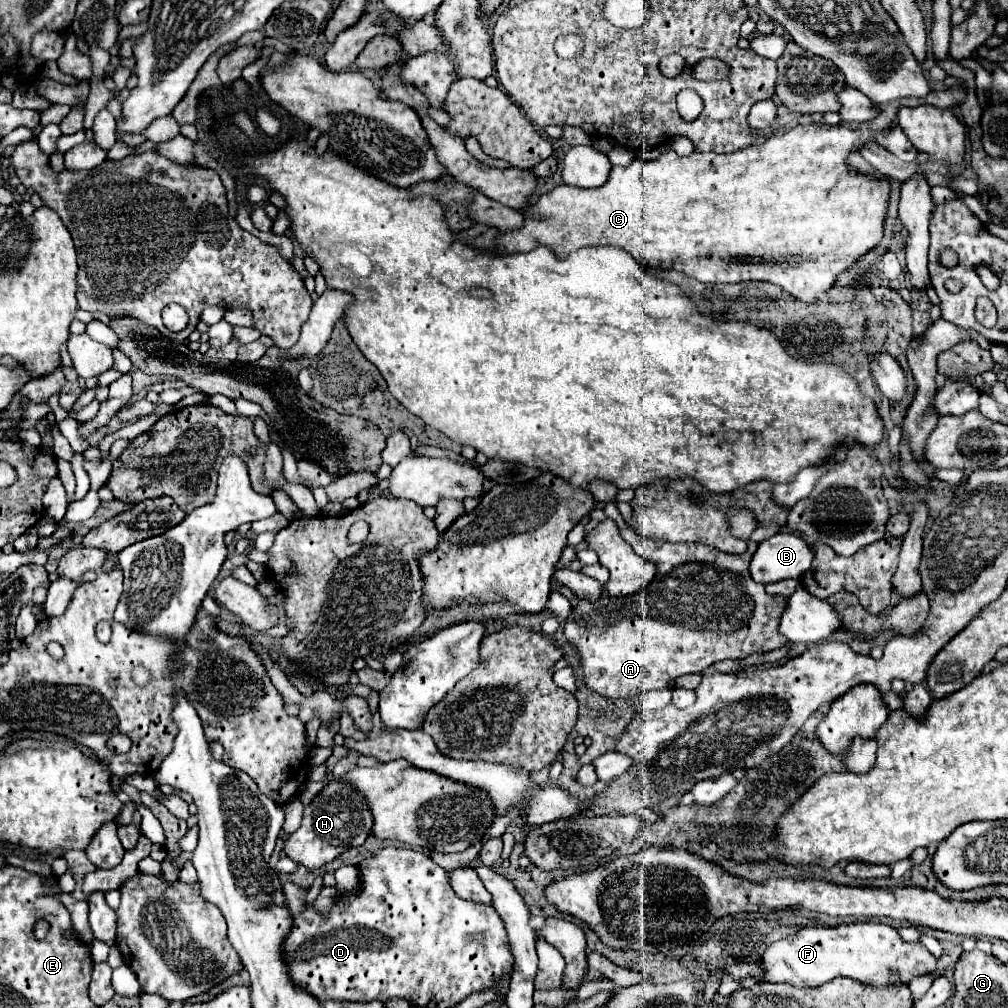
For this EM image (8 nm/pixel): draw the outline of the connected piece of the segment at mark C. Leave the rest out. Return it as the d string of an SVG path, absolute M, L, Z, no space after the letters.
M892 102L888 106L880 108L880 116L876 116L874 120L866 122L866 124L836 124L836 126L828 126L828 124L812 123L808 126L798 124L796 128L784 132L784 134L772 134L770 138L766 138L762 144L752 144L740 152L732 152L732 154L716 154L716 152L692 152L690 156L678 156L670 146L662 148L662 156L658 160L650 160L644 162L640 158L632 160L632 164L628 166L616 166L610 172L608 182L602 188L592 188L592 190L584 190L584 188L572 188L572 186L558 186L552 192L544 194L538 198L538 202L530 208L530 214L544 214L544 220L534 220L532 216L526 216L524 226L518 230L508 230L500 236L498 242L498 252L530 252L538 246L548 246L556 252L558 258L566 258L570 252L576 252L584 246L618 246L624 248L628 254L632 254L636 258L638 264L642 264L644 268L664 268L668 266L668 260L672 260L672 268L676 268L678 272L684 272L700 282L706 284L734 284L734 282L744 282L744 280L764 280L764 282L772 282L776 286L780 286L782 290L790 292L794 298L802 300L802 302L818 302L820 296L824 296L838 280L838 276L848 270L852 264L858 262L860 256L864 256L866 252L870 252L872 248L876 248L884 236L884 222L886 222L886 212L888 212L888 198L890 198L890 178L886 176L870 176L860 172L858 168L854 168L848 162L848 154L858 152L872 136L876 136L878 132L884 132L894 120L896 120L896 110L898 106Z

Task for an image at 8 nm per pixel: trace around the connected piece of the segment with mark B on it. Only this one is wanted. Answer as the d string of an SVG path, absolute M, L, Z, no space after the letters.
M778 532L760 542L750 562L750 574L760 584L800 578L812 564L812 546L796 534Z

